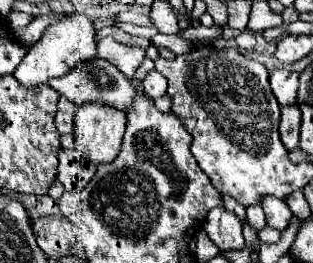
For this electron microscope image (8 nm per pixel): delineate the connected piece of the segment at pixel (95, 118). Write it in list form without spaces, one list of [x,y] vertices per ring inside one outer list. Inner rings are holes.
[[[83,102],[75,112],[74,150],[87,156],[93,164],[111,162],[123,140],[127,116],[107,104]]]

